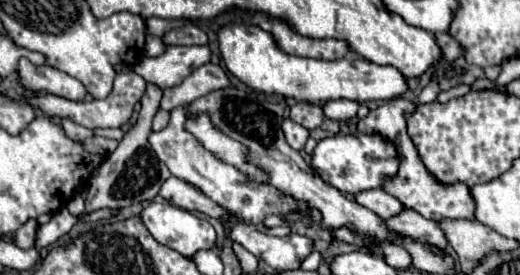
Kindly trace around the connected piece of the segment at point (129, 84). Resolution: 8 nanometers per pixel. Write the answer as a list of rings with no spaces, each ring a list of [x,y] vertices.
[[[128,72],[128,74],[118,74],[114,80],[114,88],[108,94],[108,98],[104,100],[90,100],[90,102],[72,102],[54,94],[32,94],[28,96],[24,102],[30,104],[32,108],[40,108],[46,116],[50,118],[68,118],[80,126],[86,128],[118,128],[122,124],[128,122],[136,102],[142,98],[142,94],[146,92],[146,82],[142,76],[138,76],[136,72]]]

